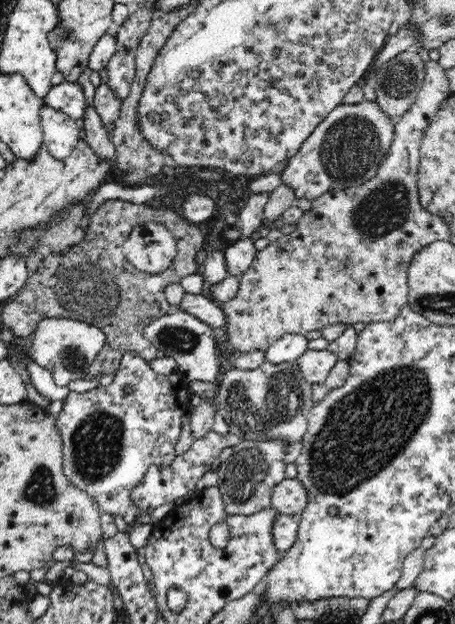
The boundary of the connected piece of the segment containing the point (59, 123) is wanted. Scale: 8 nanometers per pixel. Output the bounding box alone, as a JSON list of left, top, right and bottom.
[40,104,79,159]

